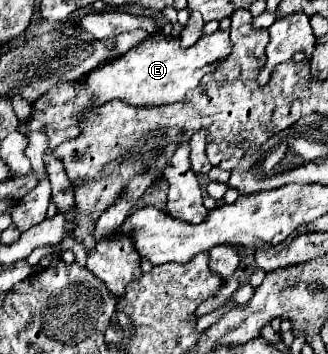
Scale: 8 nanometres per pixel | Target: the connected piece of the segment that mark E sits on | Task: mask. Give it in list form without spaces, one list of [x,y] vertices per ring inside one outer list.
[[[215,31],[213,35],[201,37],[193,47],[181,49],[177,37],[153,35],[147,43],[133,47],[125,55],[93,69],[85,81],[83,89],[75,97],[75,117],[87,113],[93,105],[103,105],[111,99],[123,99],[131,105],[153,105],[153,103],[175,103],[183,101],[189,89],[195,89],[201,77],[215,69],[215,63],[223,55],[231,53],[229,31]]]

